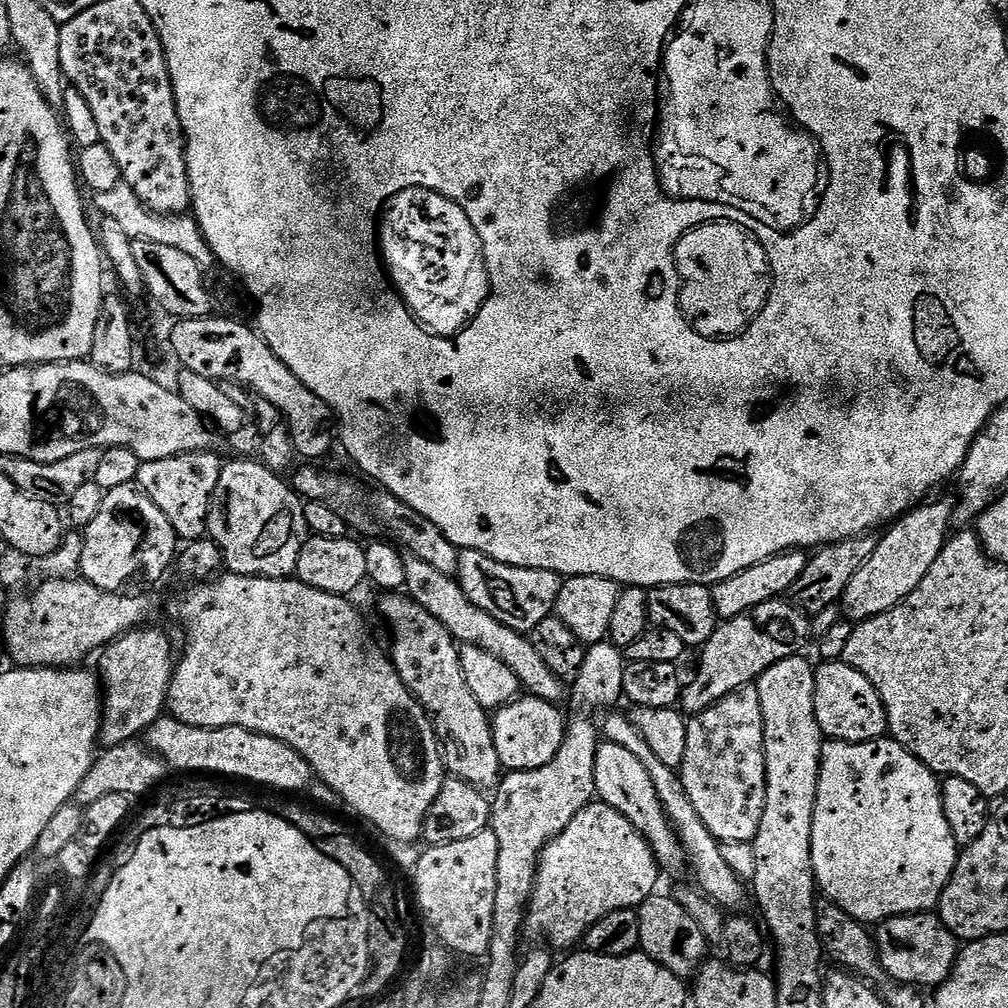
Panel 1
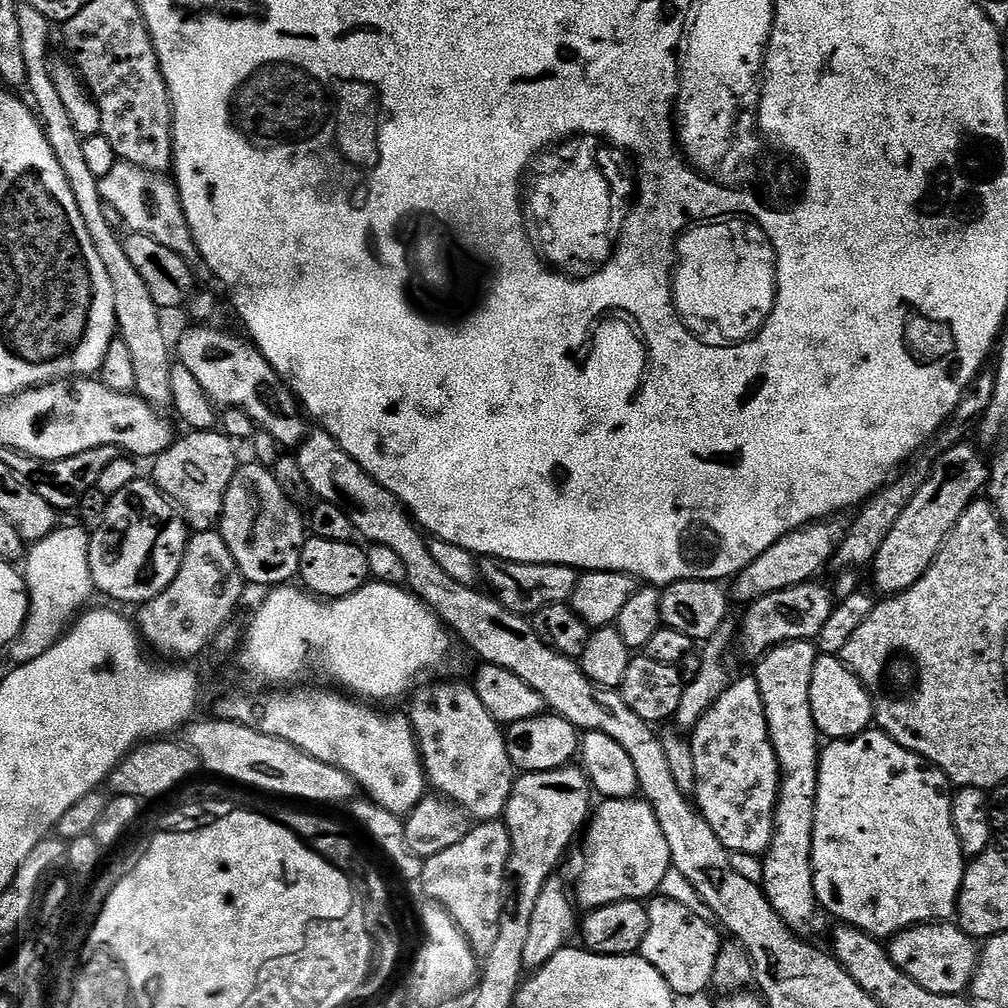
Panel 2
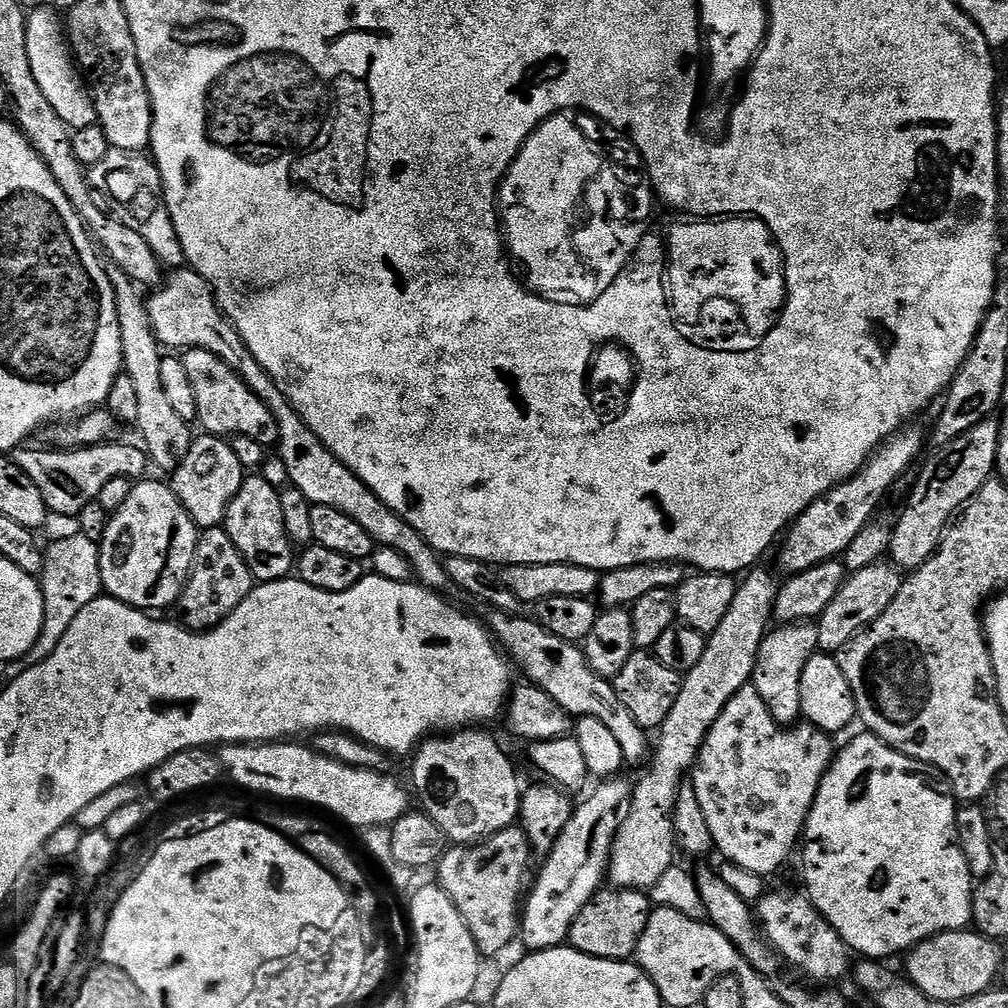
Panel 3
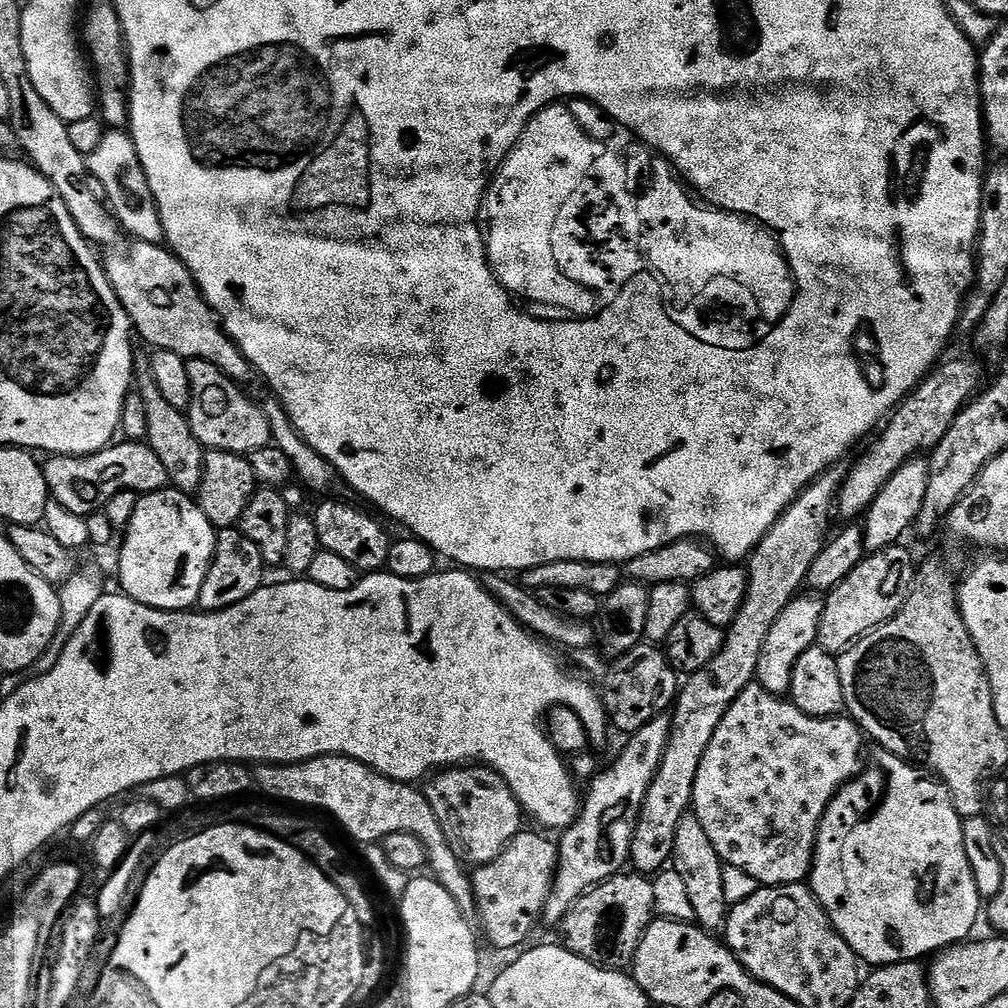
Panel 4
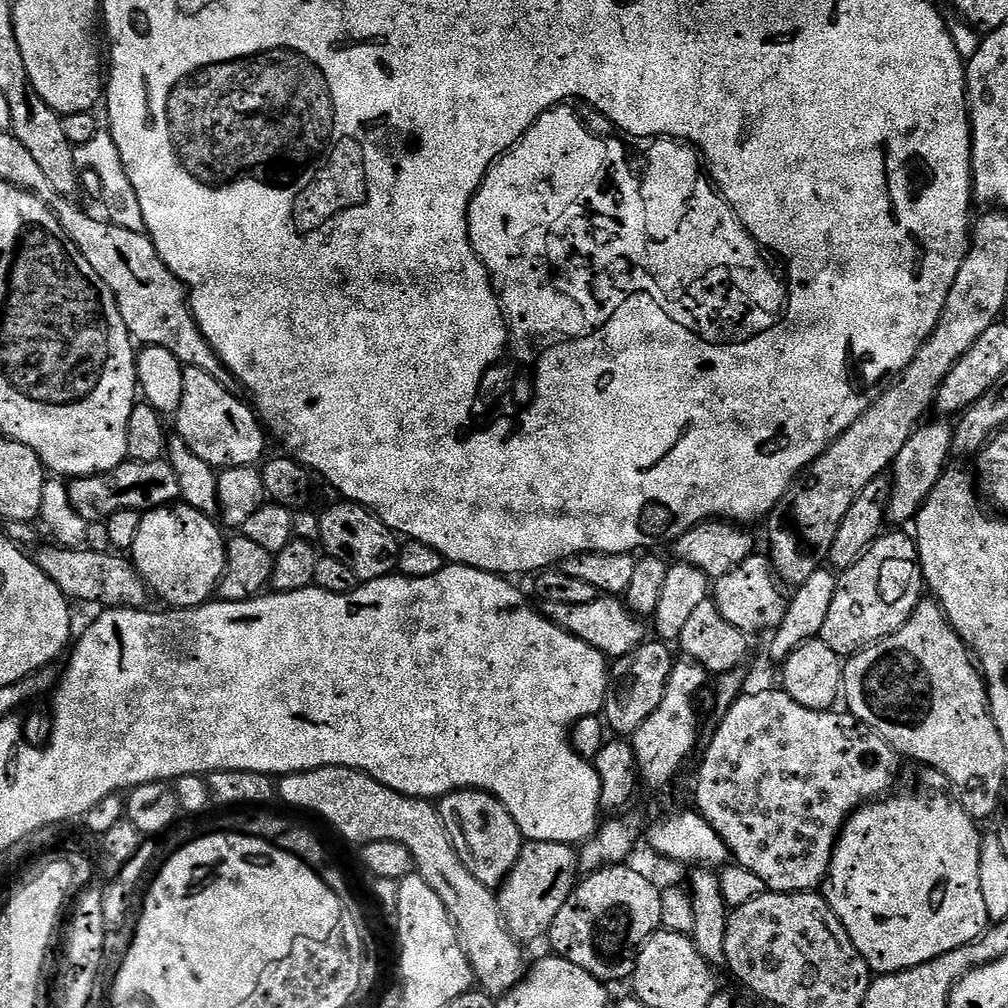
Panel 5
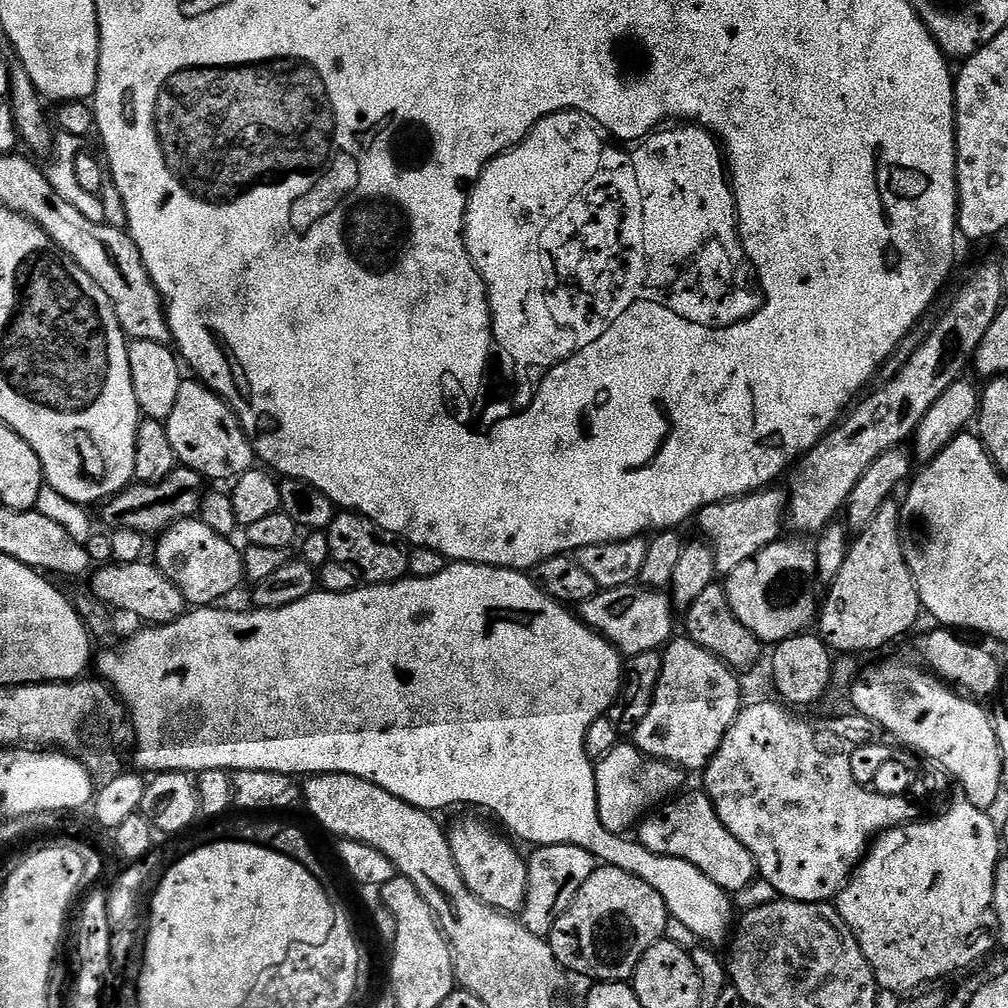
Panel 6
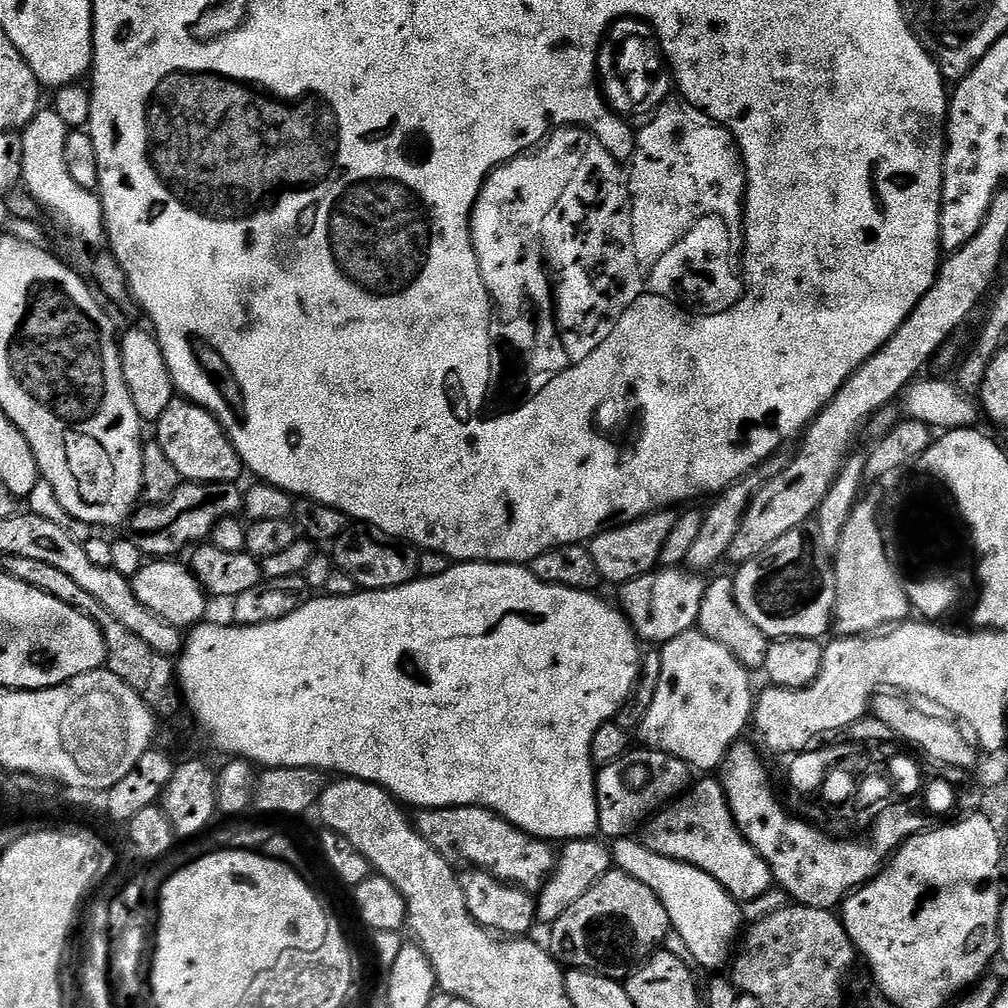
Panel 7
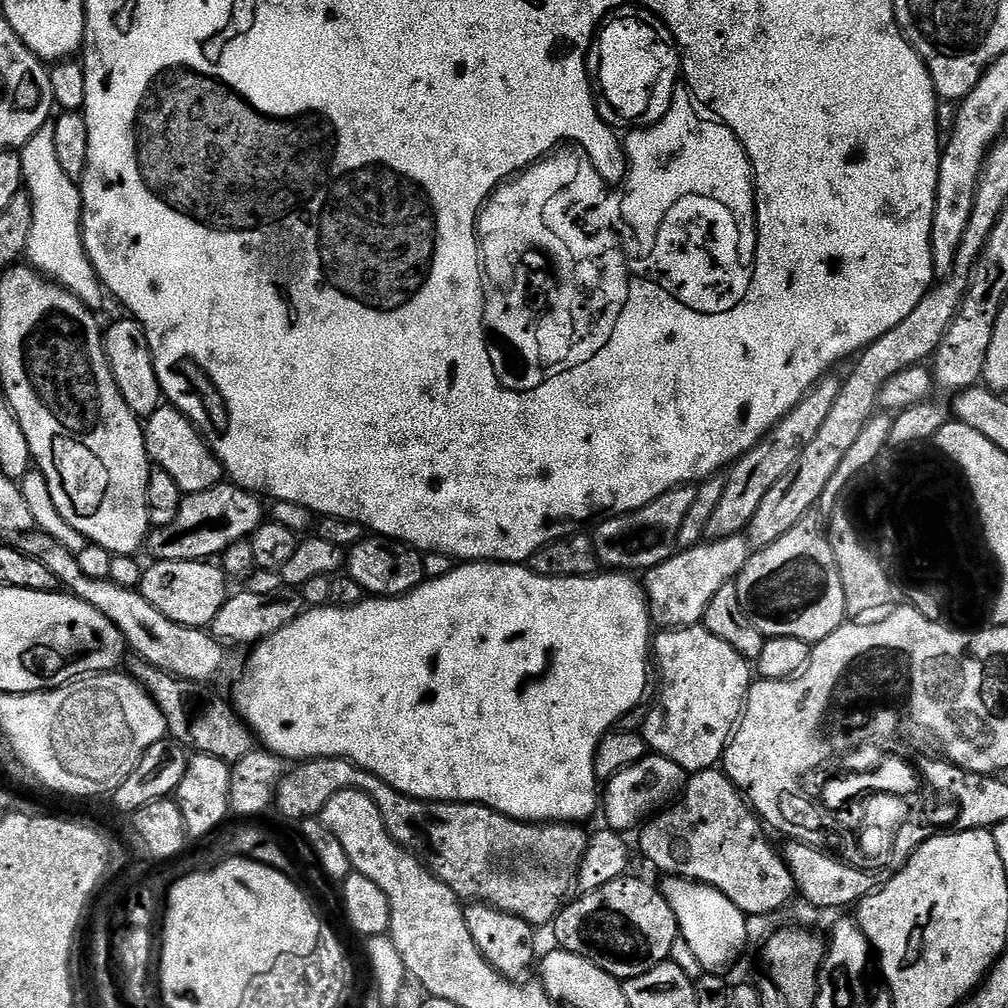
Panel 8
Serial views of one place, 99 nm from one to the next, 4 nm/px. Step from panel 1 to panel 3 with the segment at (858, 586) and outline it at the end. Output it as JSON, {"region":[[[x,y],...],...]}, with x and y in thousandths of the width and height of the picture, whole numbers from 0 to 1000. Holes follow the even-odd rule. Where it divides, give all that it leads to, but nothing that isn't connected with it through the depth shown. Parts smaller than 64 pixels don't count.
{"region":[[[991,416],[975,417],[970,419],[970,423],[958,427],[958,431],[946,435],[946,438],[930,443],[929,449],[916,457],[917,465],[901,492],[901,501],[885,525],[883,556],[890,563],[914,563],[929,549],[938,528],[959,496],[966,494],[979,476],[985,475],[991,435]]]}

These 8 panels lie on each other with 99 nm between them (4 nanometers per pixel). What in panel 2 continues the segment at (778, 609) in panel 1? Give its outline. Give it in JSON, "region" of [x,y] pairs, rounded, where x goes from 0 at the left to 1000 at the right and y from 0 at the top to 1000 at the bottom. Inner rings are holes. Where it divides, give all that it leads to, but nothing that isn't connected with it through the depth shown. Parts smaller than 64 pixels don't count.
{"region":[[[803,577],[793,579],[784,585],[772,585],[768,589],[760,589],[760,593],[752,593],[741,600],[738,616],[732,619],[732,647],[743,651],[746,657],[753,656],[765,643],[773,639],[783,639],[785,635],[809,636],[813,630],[815,621],[819,621],[819,613],[823,613],[827,596],[825,584],[819,578]]]}

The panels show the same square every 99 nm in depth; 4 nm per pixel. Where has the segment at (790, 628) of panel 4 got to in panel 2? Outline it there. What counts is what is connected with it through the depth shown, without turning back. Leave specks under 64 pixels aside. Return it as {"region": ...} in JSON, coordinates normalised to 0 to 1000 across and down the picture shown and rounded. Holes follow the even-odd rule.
{"region":[[[785,635],[783,639],[765,643],[754,652],[748,664],[762,713],[764,736],[774,757],[774,786],[770,789],[766,834],[756,850],[756,880],[772,911],[776,911],[776,915],[791,927],[804,920],[812,906],[806,866],[806,836],[815,731],[810,725],[804,708],[804,673],[808,673],[811,650],[812,643],[807,636]]]}

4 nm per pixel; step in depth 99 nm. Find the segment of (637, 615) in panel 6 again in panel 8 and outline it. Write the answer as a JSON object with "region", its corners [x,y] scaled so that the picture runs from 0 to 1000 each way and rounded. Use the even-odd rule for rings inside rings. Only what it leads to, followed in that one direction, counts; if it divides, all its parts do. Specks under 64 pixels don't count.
{"region":[[[737,531],[721,532],[715,536],[703,535],[701,538],[689,540],[688,544],[672,547],[661,558],[643,564],[637,571],[637,582],[643,593],[643,605],[648,616],[656,620],[656,624],[686,623],[693,620],[700,609],[700,601],[704,601],[704,593],[716,585],[716,581],[727,578],[740,562],[744,551],[744,541]]]}

